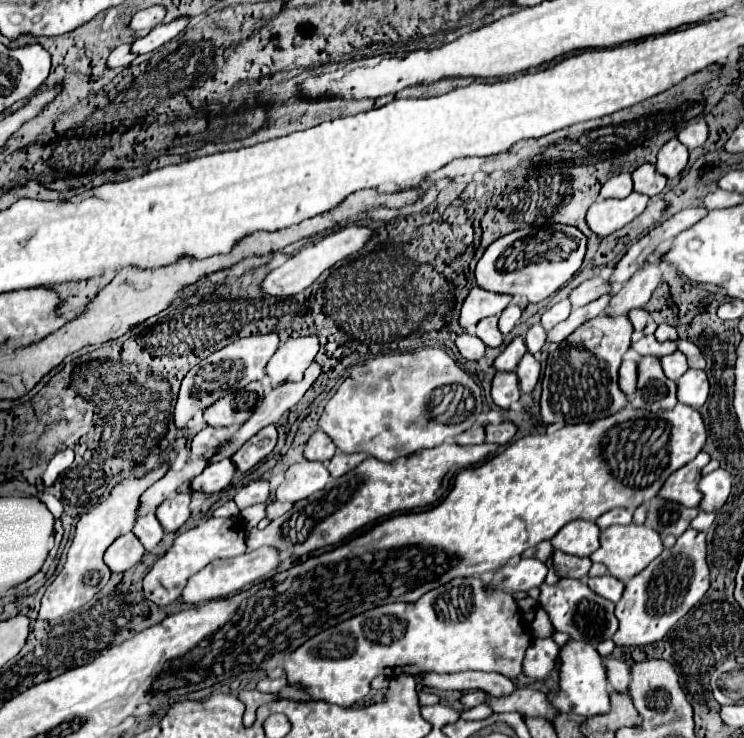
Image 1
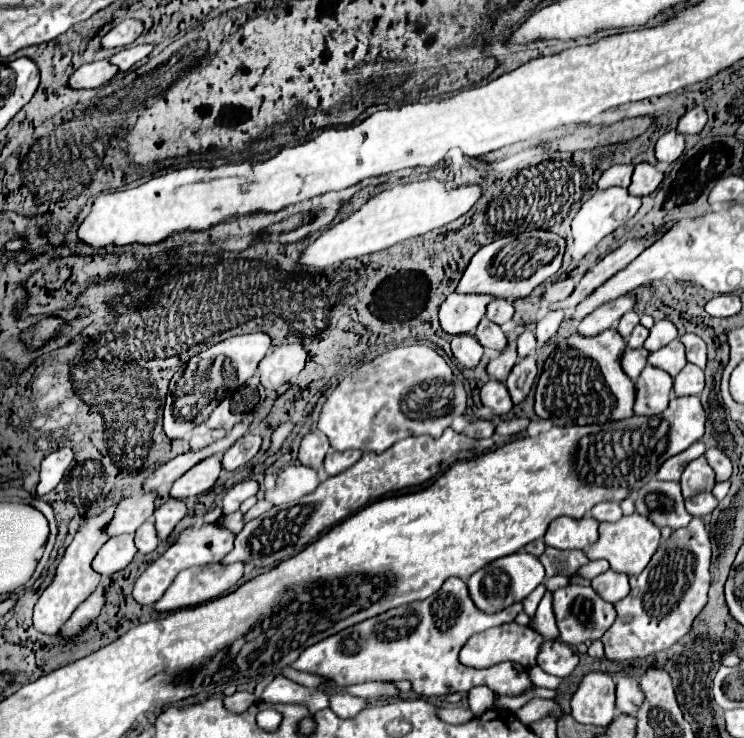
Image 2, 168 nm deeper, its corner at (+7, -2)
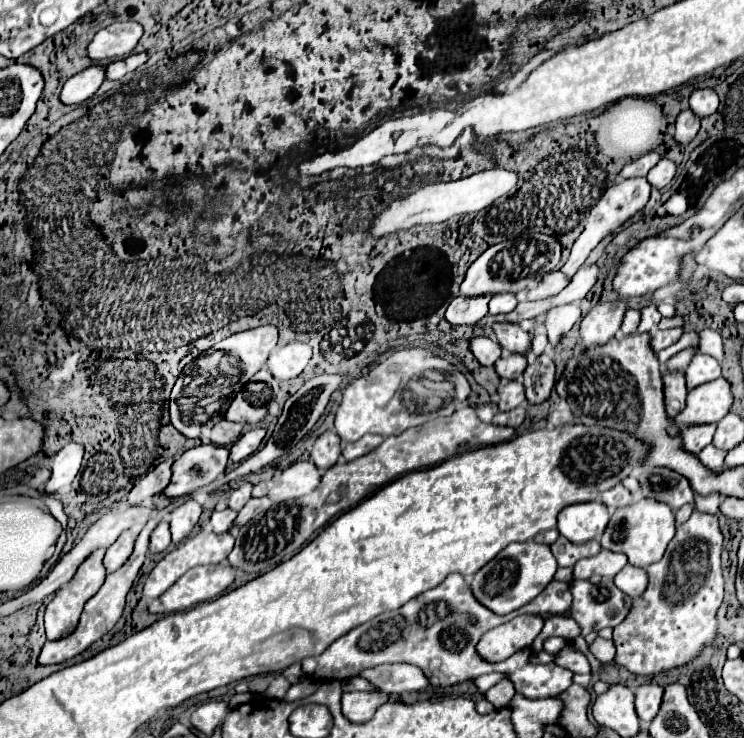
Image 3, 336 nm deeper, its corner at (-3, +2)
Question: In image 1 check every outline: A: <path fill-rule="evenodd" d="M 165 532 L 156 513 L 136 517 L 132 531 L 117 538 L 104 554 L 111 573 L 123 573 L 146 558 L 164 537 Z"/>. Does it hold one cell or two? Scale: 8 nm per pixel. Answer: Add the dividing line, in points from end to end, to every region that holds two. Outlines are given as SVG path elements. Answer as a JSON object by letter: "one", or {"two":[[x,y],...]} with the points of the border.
{"A":{"two":[[132,531],[140,543],[147,554]]}}

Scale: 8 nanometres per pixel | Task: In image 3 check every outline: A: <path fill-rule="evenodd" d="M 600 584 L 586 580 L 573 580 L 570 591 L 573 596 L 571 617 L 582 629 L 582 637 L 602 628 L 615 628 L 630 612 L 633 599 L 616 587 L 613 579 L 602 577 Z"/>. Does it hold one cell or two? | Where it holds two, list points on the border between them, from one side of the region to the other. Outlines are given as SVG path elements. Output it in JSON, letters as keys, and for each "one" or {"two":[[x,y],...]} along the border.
{"A":"one"}

